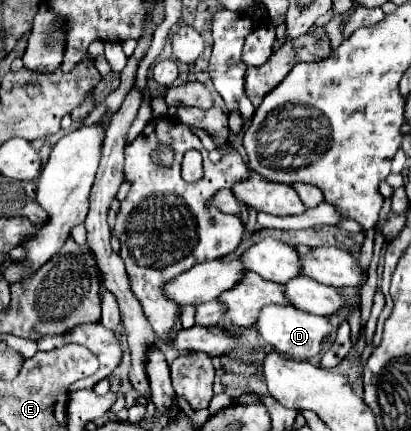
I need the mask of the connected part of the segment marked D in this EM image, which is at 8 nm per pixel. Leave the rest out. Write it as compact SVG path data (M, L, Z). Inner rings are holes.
M265 306L255 322L255 330L259 336L271 344L279 354L295 358L295 360L309 360L319 354L323 342L331 336L331 324L325 316L309 314L303 310L297 310L293 306Z

